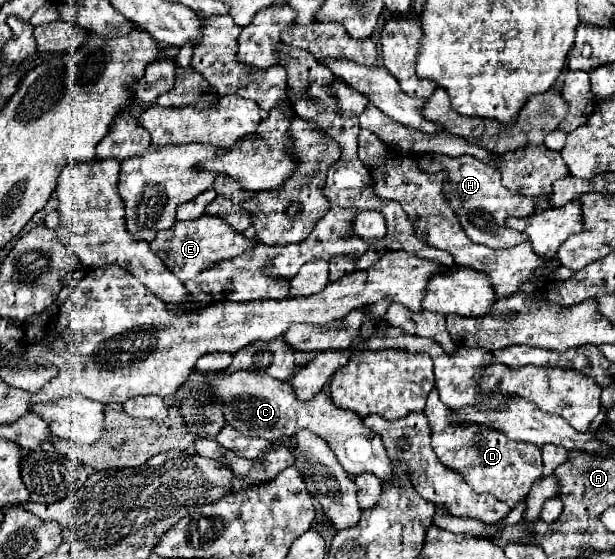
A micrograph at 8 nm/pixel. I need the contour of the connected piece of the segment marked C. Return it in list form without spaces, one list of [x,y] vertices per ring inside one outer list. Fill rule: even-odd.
[[[218,372],[216,376],[208,376],[214,398],[224,406],[226,422],[240,430],[246,436],[258,436],[266,440],[278,440],[284,436],[292,436],[300,428],[308,428],[328,440],[332,452],[336,454],[340,466],[350,474],[358,476],[362,472],[370,472],[378,476],[382,482],[396,484],[398,476],[394,474],[392,462],[386,456],[386,448],[376,432],[362,424],[362,418],[350,410],[340,410],[332,404],[326,390],[318,392],[312,400],[300,400],[296,392],[292,392],[290,382],[280,382],[264,374],[256,372],[234,372],[230,376]]]

